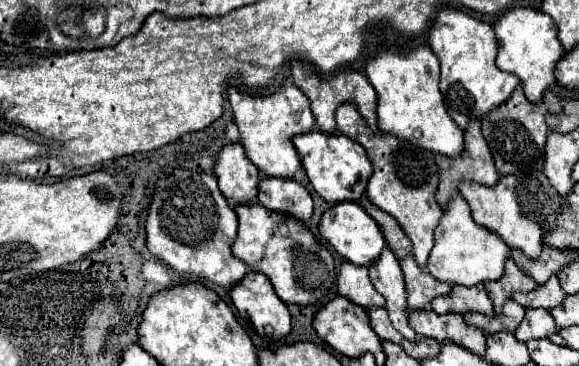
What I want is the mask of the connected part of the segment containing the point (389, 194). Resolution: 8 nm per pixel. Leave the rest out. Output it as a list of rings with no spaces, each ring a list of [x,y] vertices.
[[[342,104],[336,110],[336,124],[338,132],[360,142],[372,162],[372,176],[366,188],[366,196],[370,204],[384,210],[402,226],[406,236],[412,240],[414,258],[422,270],[426,270],[426,262],[430,250],[434,246],[434,228],[440,222],[442,208],[436,202],[436,188],[438,188],[438,166],[434,164],[434,154],[412,146],[410,142],[398,140],[392,134],[376,136],[368,130],[366,122],[358,114],[354,104]]]

